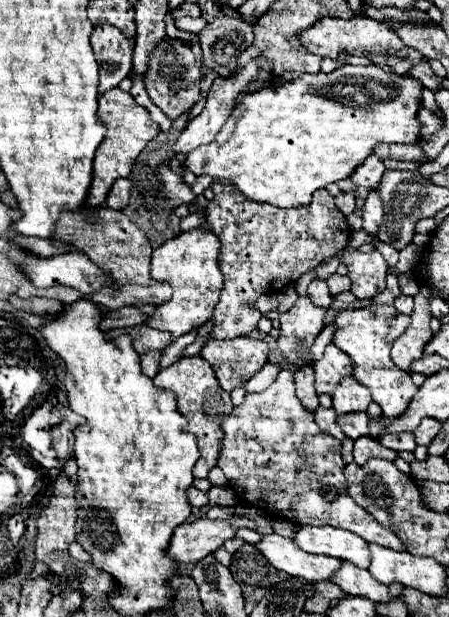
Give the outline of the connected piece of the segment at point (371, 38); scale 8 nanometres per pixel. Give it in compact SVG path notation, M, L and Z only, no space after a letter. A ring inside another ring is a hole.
M353 17L353 19L319 19L311 29L305 29L301 33L301 43L305 45L307 51L319 55L319 57L329 57L329 59L337 59L337 55L341 51L347 51L349 55L359 55L359 57L367 57L373 63L379 65L389 65L397 75L407 75L409 69L417 63L423 61L423 55L409 49L399 35L393 31L393 27L389 27L383 21L375 21L375 19L367 19L367 17ZM401 49L407 49L407 53L401 53Z

